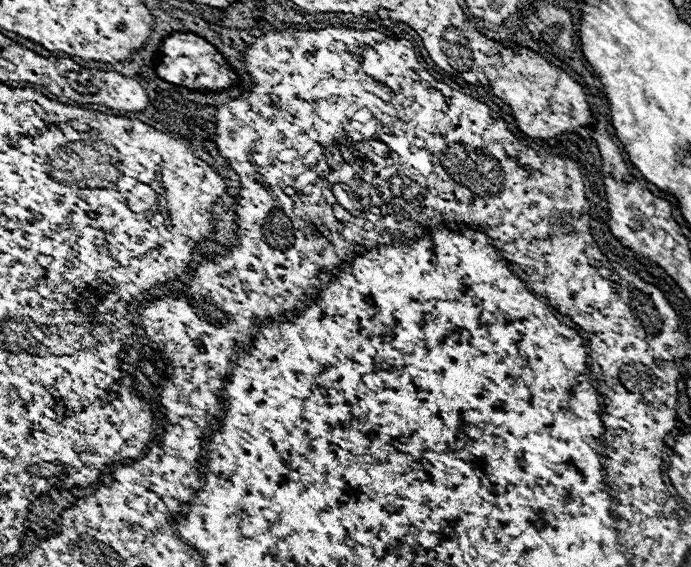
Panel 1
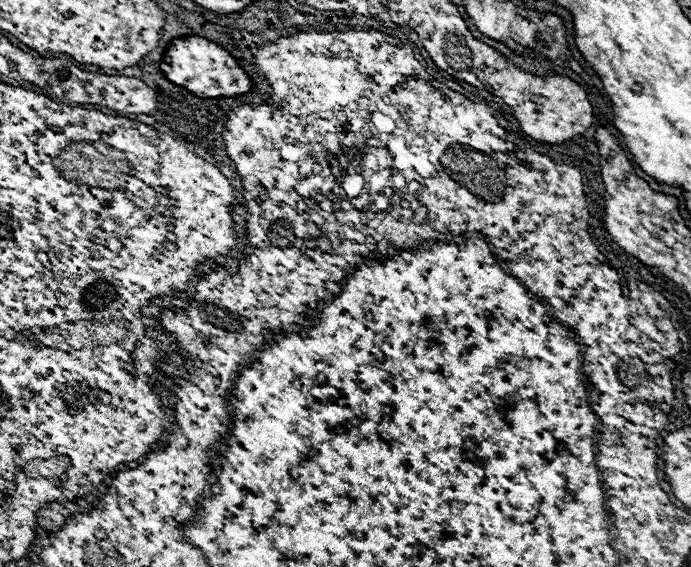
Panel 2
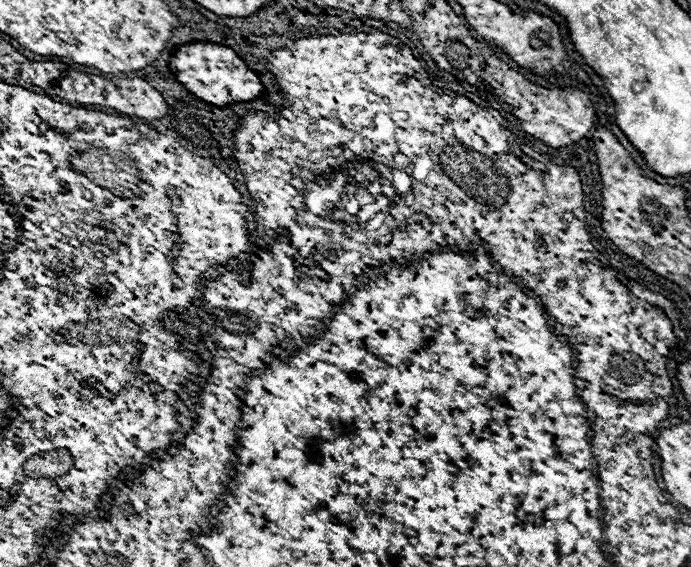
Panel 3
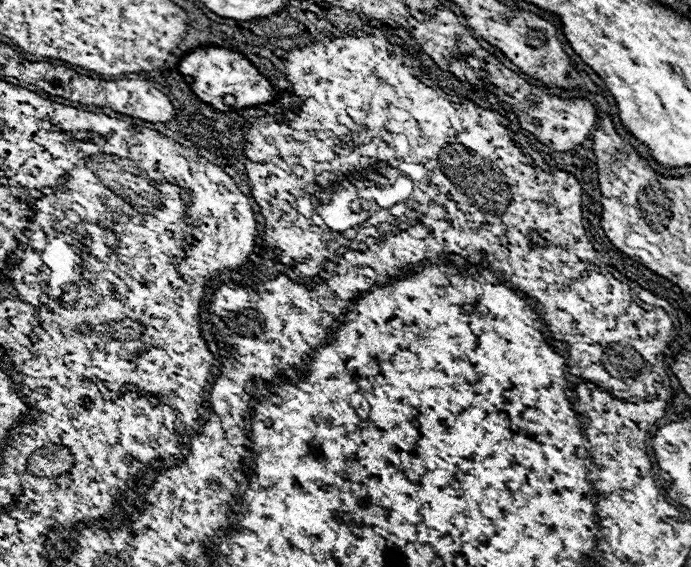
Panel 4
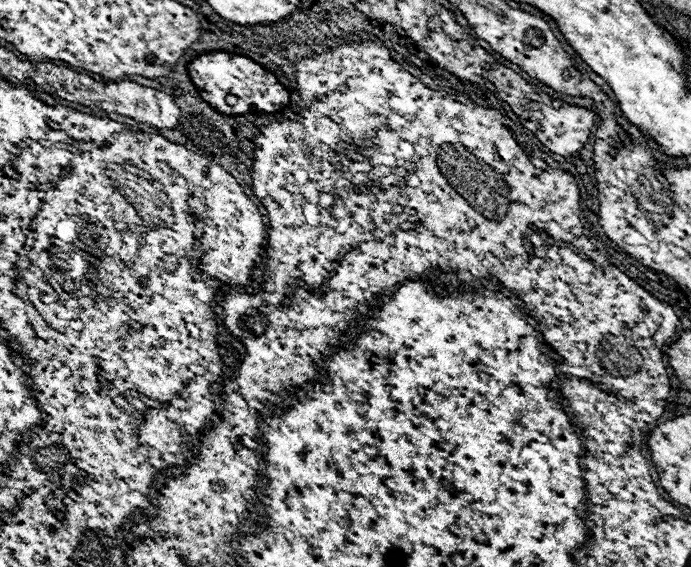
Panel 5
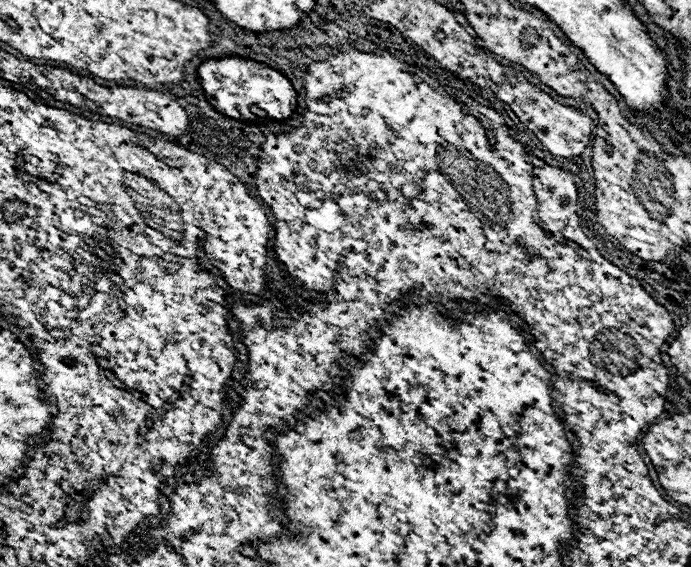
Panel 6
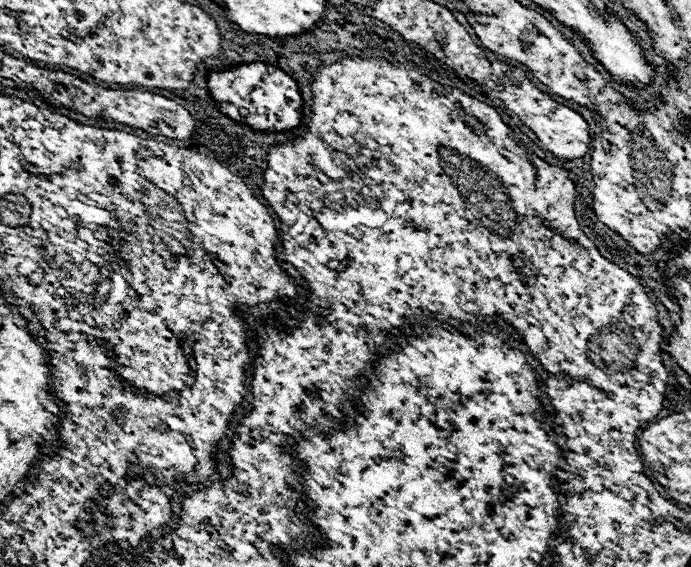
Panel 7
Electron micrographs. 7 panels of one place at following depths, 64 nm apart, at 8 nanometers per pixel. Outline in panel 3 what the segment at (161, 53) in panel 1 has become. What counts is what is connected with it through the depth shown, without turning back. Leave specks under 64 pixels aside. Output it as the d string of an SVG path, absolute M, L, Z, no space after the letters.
M196 40L190 44L178 46L176 52L170 56L168 68L174 74L174 78L182 86L186 86L194 96L220 108L232 102L248 102L248 100L260 98L264 92L260 78L244 64L244 60L236 56L234 50L220 44L212 44L212 42Z

